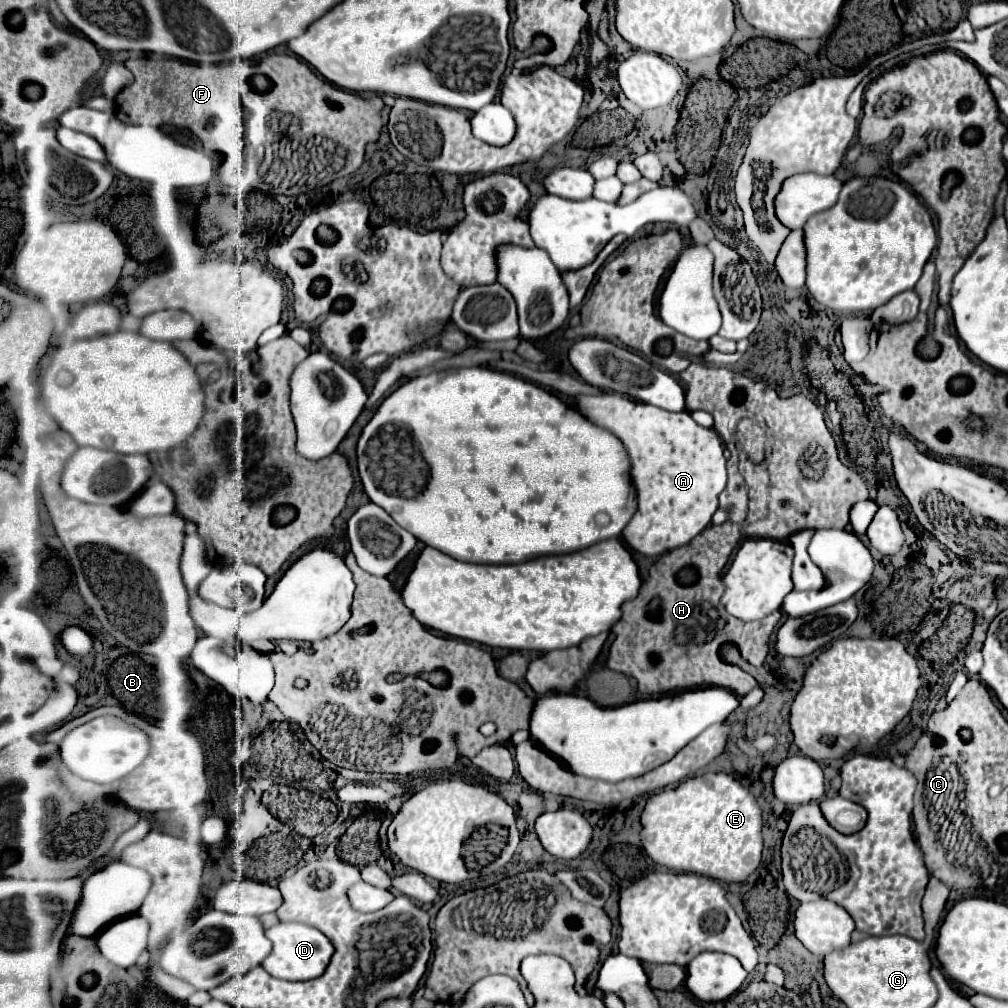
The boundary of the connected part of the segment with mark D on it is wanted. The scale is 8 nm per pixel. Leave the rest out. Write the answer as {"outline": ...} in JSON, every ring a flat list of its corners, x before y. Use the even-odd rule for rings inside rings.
{"outline":[[280,922,266,930,266,936,272,940,274,948,272,954,264,960,264,968,268,974,284,980,312,980,324,974,330,958,334,954,332,942,314,926,300,924,300,922]]}

